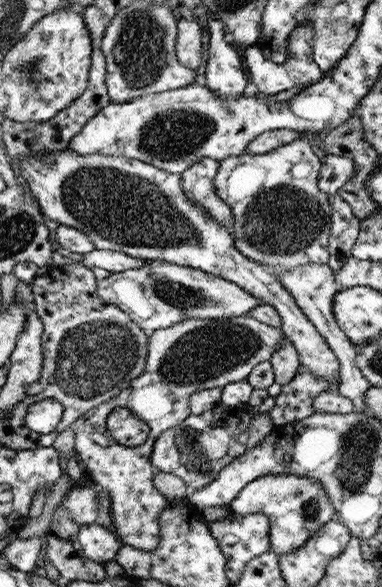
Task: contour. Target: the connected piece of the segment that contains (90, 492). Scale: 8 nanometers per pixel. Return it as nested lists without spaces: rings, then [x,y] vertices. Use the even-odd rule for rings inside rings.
[[[72,488],[64,501],[64,508],[70,512],[70,518],[79,524],[89,525],[98,521],[98,488]]]

